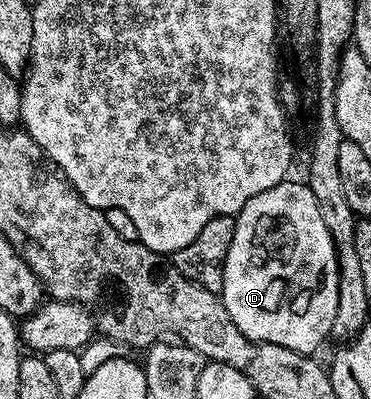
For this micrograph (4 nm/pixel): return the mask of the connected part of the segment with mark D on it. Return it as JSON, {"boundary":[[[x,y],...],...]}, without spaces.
{"boundary":[[[286,181],[251,197],[243,205],[243,209],[235,216],[235,237],[231,237],[231,249],[227,249],[227,261],[223,273],[223,285],[220,289],[220,297],[225,303],[227,313],[231,313],[231,321],[239,325],[239,333],[243,333],[251,341],[256,343],[270,343],[271,345],[283,345],[287,349],[295,349],[304,355],[313,355],[316,347],[333,334],[333,322],[335,313],[339,309],[339,265],[337,264],[337,250],[331,241],[331,233],[327,225],[323,225],[323,217],[319,217],[319,205],[315,205],[315,193],[304,182],[292,183]]]}

